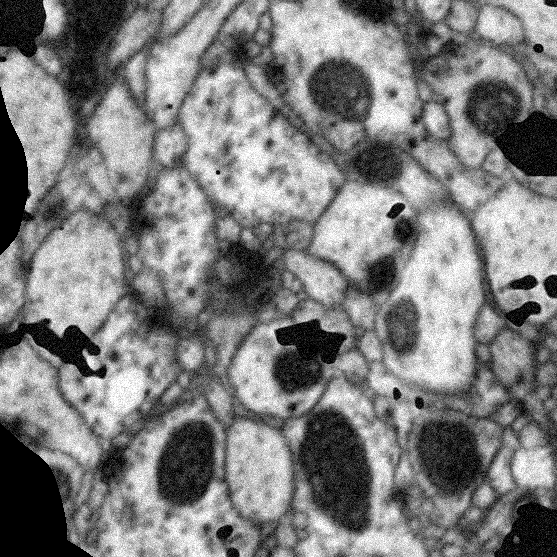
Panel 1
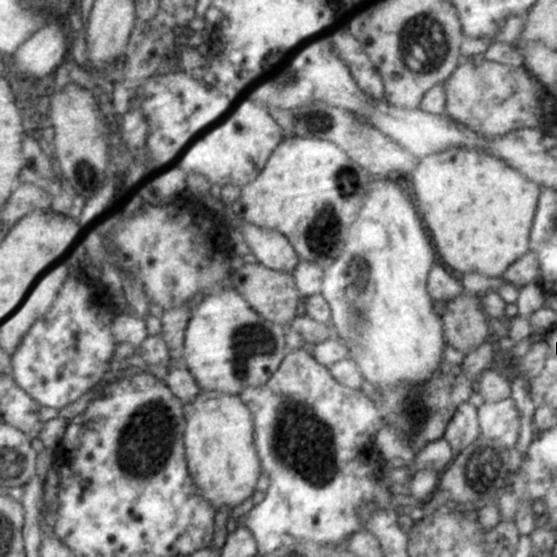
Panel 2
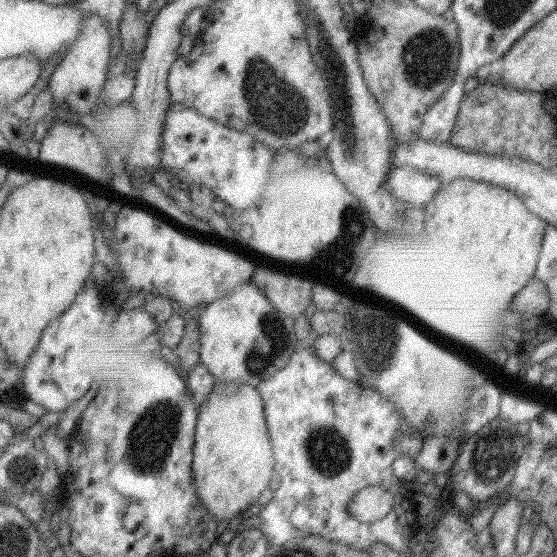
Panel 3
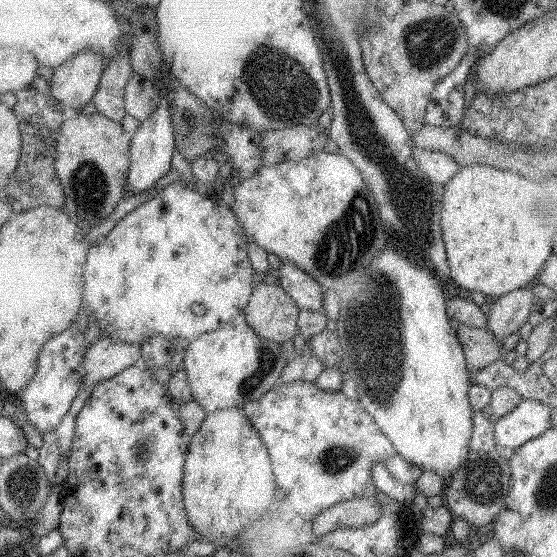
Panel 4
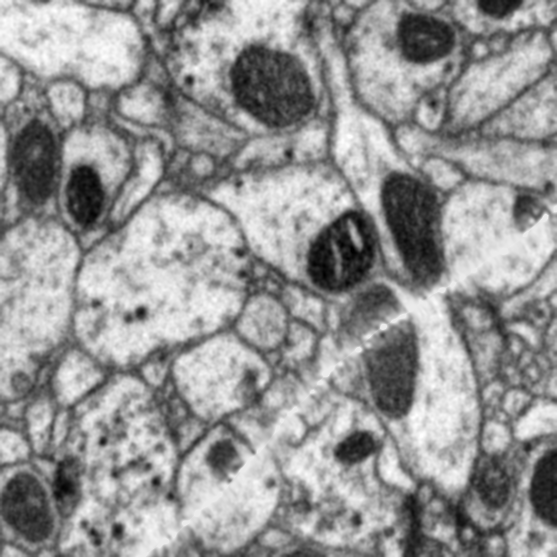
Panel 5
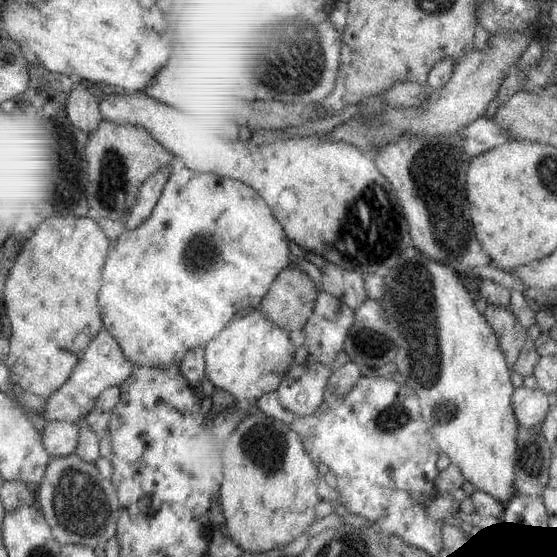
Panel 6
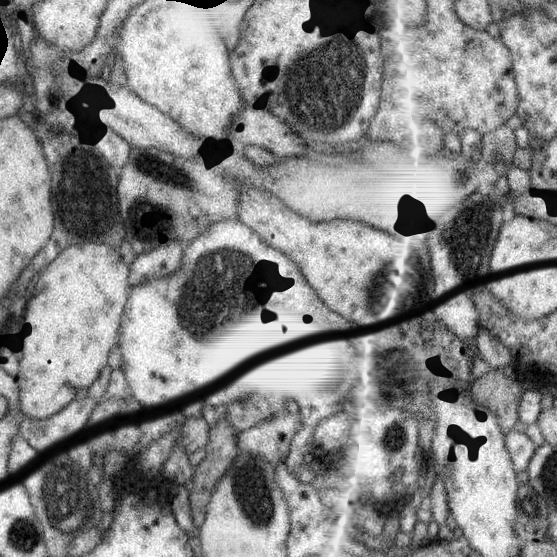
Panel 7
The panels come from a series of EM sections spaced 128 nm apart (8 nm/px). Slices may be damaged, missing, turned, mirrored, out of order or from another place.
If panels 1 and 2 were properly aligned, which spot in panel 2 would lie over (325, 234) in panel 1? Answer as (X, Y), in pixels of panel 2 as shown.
(262, 192)

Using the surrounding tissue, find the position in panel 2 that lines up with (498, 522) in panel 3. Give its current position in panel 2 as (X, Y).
(488, 535)

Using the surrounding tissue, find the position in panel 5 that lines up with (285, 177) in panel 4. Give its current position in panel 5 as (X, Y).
(279, 182)

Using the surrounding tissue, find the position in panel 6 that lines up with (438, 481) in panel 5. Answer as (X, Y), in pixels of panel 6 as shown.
(470, 450)

